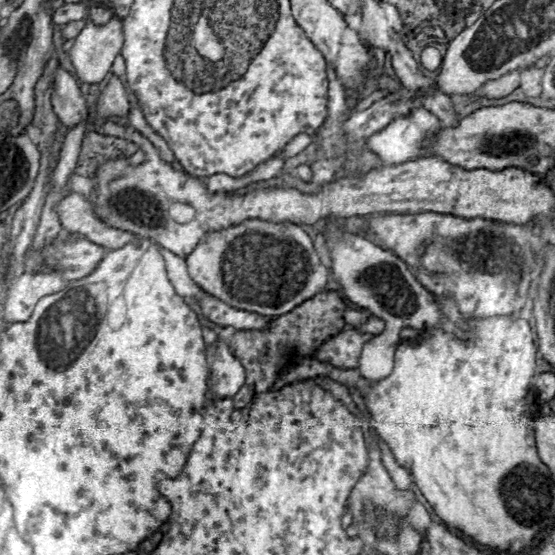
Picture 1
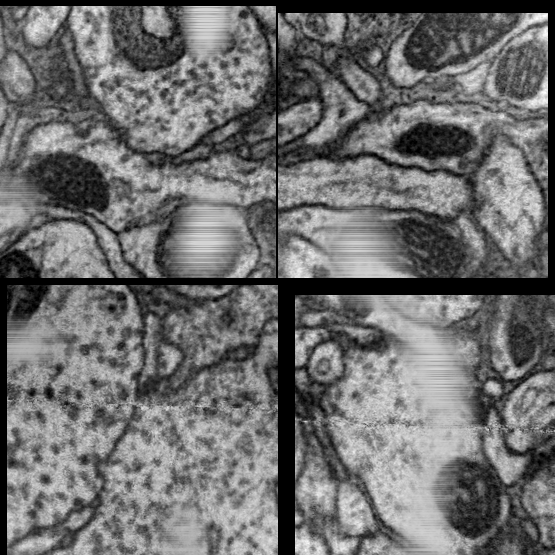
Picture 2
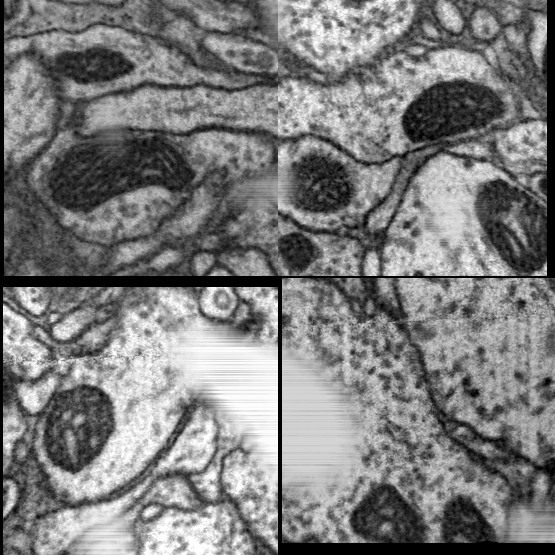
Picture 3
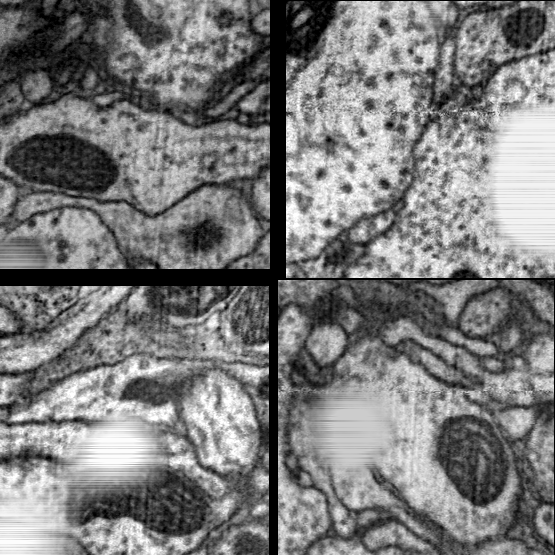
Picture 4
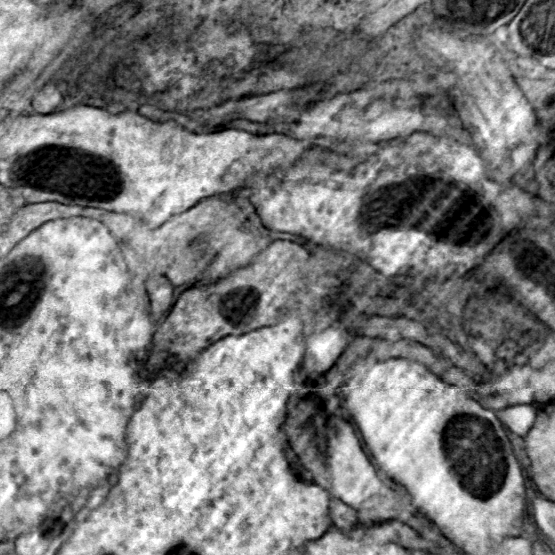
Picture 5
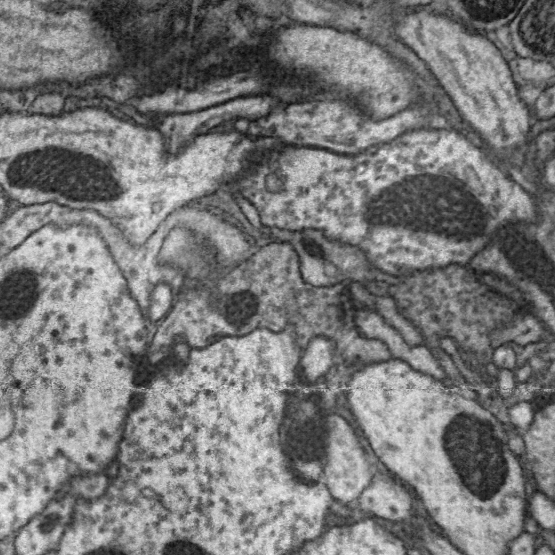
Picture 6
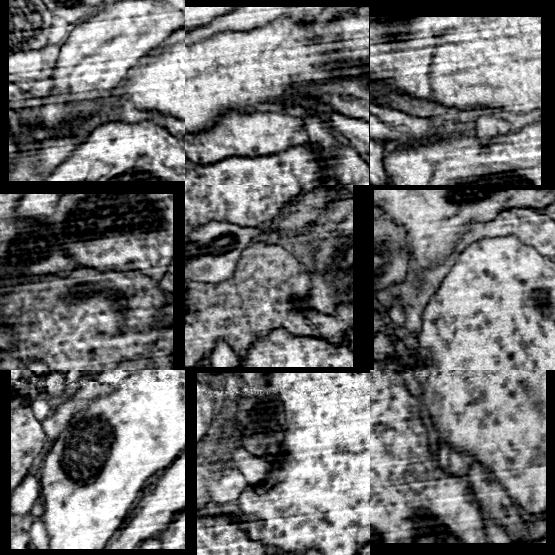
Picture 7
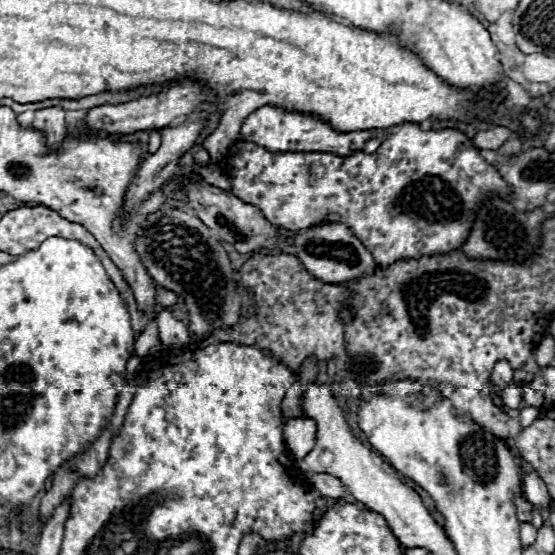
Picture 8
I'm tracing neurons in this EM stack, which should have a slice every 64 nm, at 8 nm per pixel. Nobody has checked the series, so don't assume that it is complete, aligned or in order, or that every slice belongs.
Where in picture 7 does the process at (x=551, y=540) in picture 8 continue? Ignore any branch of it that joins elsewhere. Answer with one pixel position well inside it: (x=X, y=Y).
(x=19, y=542)

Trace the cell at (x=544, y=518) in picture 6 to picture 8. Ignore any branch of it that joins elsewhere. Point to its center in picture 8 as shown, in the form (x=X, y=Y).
(x=535, y=489)

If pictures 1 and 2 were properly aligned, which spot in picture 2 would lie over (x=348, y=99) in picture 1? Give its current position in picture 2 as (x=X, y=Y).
(x=287, y=90)

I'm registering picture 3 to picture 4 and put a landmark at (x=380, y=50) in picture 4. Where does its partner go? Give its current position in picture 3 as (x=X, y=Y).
(x=440, y=267)

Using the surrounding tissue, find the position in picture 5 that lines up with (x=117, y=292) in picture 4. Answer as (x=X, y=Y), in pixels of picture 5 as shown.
(x=403, y=6)

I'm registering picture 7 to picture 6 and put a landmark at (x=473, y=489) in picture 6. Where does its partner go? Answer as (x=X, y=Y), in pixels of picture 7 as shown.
(x=91, y=482)

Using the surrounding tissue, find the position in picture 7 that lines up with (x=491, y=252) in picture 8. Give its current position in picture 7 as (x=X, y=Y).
(x=50, y=261)

